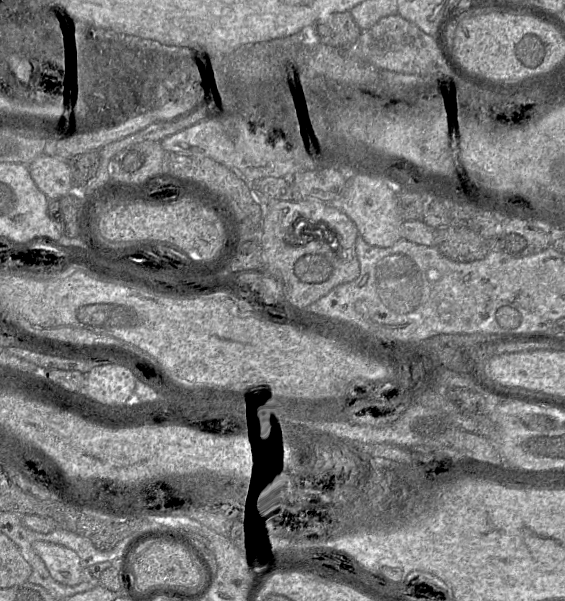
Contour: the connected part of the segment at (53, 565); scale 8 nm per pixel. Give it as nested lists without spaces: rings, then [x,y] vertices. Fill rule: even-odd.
[[[39,540],[33,543],[33,550],[56,581],[66,585],[76,585],[82,581],[80,558],[71,549]]]

